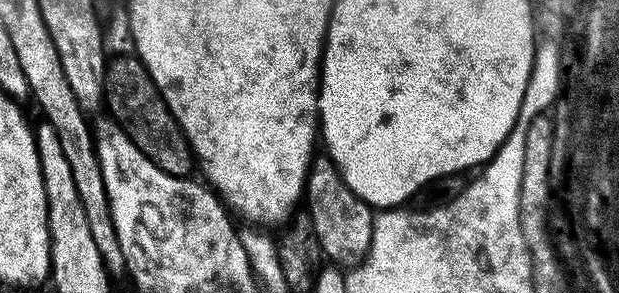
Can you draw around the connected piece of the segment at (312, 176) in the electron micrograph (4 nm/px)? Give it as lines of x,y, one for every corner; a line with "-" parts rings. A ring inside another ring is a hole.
312,157
311,167
307,169
307,188
305,191
305,206
311,217
311,227
316,245
336,267
352,270
366,258
371,249
372,228
374,226
374,211
370,203
364,202
345,184
330,157

